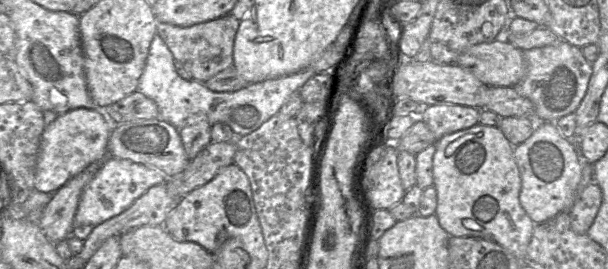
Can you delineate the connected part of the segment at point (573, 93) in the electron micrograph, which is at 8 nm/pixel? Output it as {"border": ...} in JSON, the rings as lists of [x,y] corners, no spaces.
{"border":[[[563,40],[559,44],[523,50],[523,58],[526,74],[514,89],[533,103],[534,118],[537,121],[555,122],[574,113],[586,94],[592,75],[592,63],[585,59],[582,49]]]}

